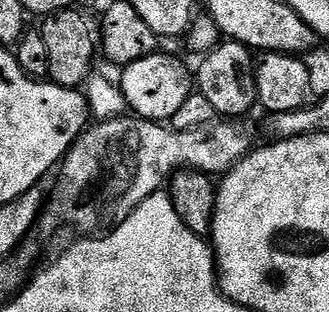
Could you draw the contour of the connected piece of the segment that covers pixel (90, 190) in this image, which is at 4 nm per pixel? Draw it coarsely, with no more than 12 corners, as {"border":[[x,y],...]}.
{"border":[[135,115],[80,134],[42,225],[104,235],[182,169],[254,148],[232,119],[176,132]]}

